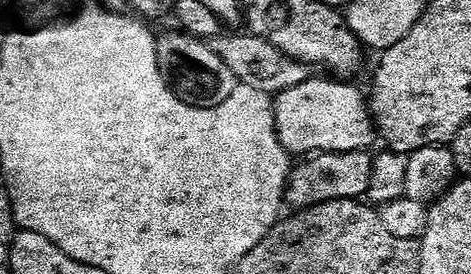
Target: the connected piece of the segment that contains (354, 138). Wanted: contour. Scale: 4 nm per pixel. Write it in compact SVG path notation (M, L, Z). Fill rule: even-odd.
M311 77L303 85L282 91L281 94L275 96L274 125L277 128L278 141L287 154L312 155L315 153L362 151L367 150L372 141L375 142L376 128L373 116L370 114L369 102L363 91L361 93L358 88L348 84L351 82L325 78Z

